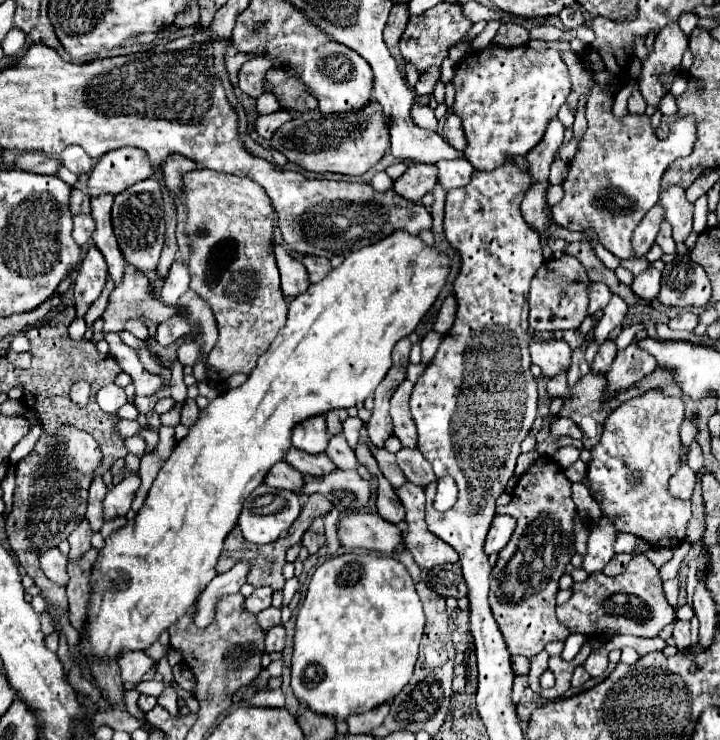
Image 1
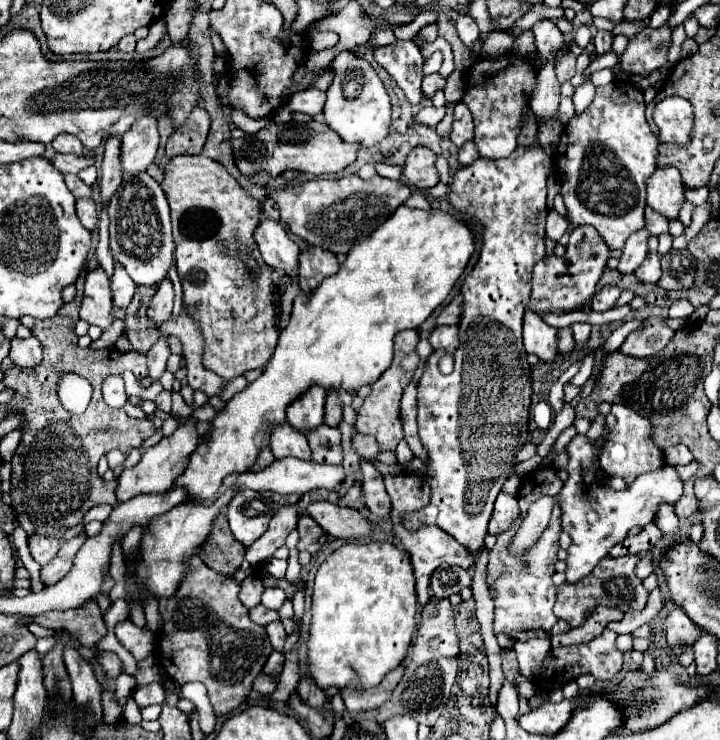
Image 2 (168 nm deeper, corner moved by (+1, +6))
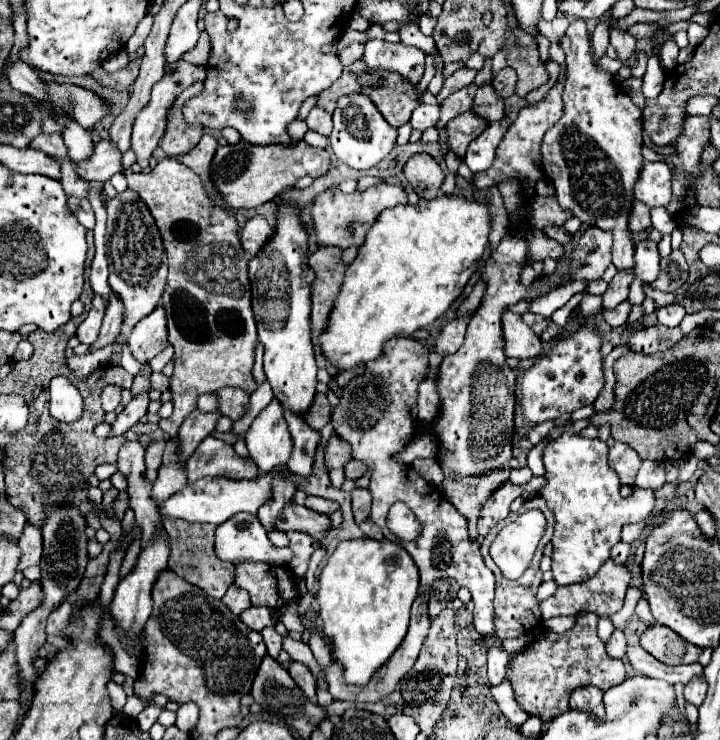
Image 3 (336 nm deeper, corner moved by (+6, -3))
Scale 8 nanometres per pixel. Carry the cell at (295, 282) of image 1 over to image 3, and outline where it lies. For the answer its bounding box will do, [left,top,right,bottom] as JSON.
[240,215,272,255]

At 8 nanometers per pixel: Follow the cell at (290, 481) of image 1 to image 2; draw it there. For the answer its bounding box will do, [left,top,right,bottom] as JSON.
[251,448,275,470]

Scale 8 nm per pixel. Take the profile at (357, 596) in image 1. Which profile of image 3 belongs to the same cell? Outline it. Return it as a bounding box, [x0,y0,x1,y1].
[318,537,418,685]

